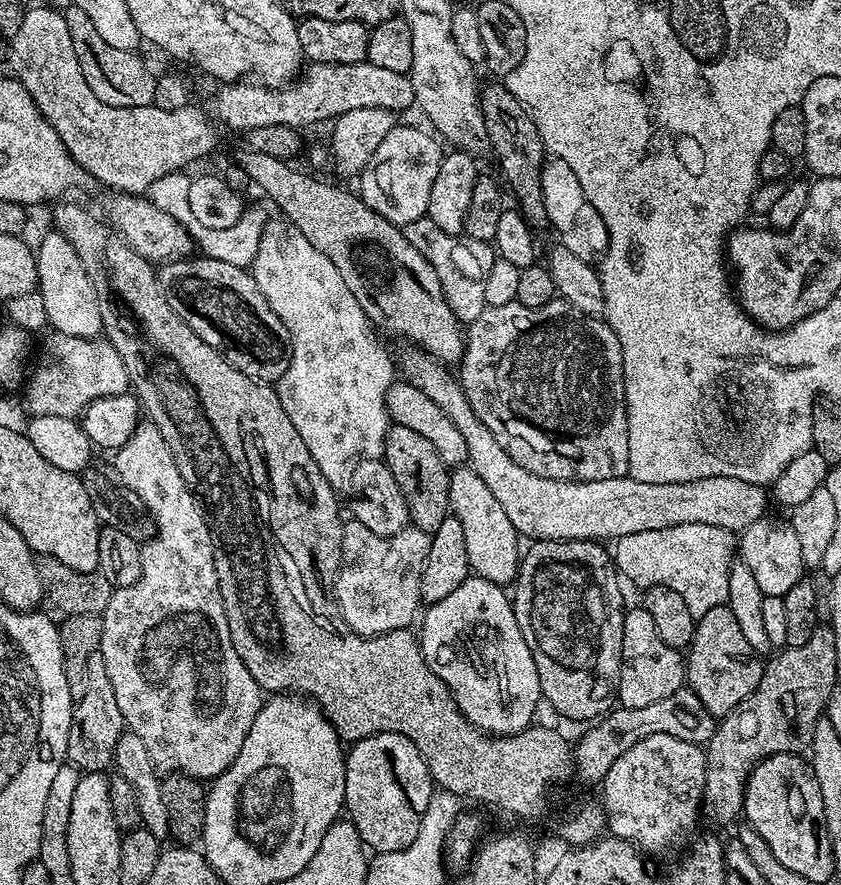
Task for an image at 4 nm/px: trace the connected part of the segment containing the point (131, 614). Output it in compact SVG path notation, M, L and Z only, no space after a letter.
M142 422L121 448L115 449L116 476L125 489L129 488L142 503L148 507L152 520L156 523L156 537L149 544L145 543L140 549L142 554L142 574L134 586L115 589L102 613L102 638L99 651L106 662L106 670L110 673L110 682L114 685L114 694L118 698L118 710L122 710L125 725L146 745L153 766L161 773L171 774L181 772L183 776L192 776L201 782L211 782L221 776L232 765L234 758L238 758L238 750L242 750L242 742L246 742L246 734L250 734L250 726L254 726L254 718L258 714L262 703L262 689L258 682L242 666L242 658L238 658L238 650L234 650L234 642L230 638L230 626L226 622L226 610L222 602L222 594L218 586L218 570L216 569L216 546L212 539L212 530L208 527L206 513L196 498L191 486L182 478L178 470L178 462L174 462L174 454L170 454L170 446L166 438L162 438L162 430L150 422Z

